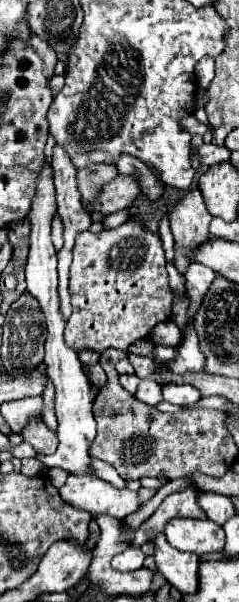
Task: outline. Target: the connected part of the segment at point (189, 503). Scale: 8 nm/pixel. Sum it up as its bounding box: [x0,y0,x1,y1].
[132,488,206,546]

